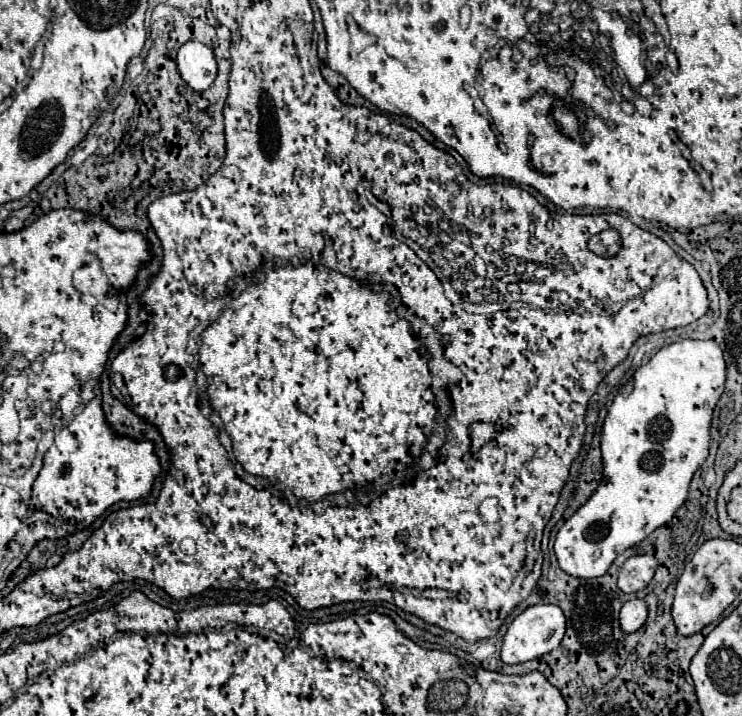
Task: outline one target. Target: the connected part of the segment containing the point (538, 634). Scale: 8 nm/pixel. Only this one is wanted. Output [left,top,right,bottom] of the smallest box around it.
[501,604,565,664]

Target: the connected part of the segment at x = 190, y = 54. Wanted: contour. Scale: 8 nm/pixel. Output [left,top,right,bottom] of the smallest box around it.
[177,40,217,92]

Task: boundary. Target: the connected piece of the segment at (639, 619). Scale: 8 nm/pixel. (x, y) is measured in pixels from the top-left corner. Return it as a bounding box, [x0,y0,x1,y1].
[621,598,647,632]

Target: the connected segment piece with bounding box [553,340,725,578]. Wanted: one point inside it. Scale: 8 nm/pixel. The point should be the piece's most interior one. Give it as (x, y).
(648, 464)

